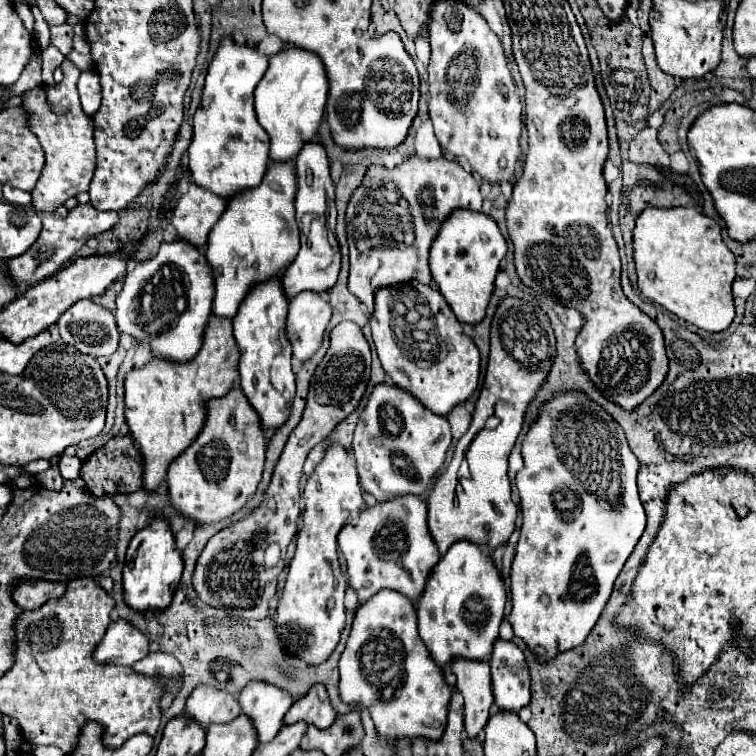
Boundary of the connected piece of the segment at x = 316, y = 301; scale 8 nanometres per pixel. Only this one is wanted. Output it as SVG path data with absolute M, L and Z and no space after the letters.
M302 292L290 300L286 332L294 356L300 362L308 360L318 350L330 316L330 302L318 292Z

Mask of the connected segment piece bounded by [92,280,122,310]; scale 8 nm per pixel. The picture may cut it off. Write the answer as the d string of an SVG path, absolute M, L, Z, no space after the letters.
M118 280L118 282L114 282L102 296L94 296L92 298L92 302L96 302L96 304L100 304L100 306L104 306L104 308L108 308L108 310L114 310L114 304L116 304L116 296L122 292L122 282Z

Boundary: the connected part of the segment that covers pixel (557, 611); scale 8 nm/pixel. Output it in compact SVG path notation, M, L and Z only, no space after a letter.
M568 390L568 392L560 392L558 396L552 396L542 408L538 418L530 424L526 438L522 442L522 458L524 458L524 468L516 474L516 488L520 492L520 506L522 506L522 528L520 528L520 540L516 546L516 556L512 562L512 614L510 614L510 624L514 628L514 636L522 638L526 642L526 646L530 650L542 650L542 652L534 652L536 658L540 662L550 660L552 656L566 652L570 648L580 646L586 636L590 634L590 630L594 628L602 608L606 606L606 600L610 598L612 592L612 584L616 580L616 576L620 574L624 562L628 560L628 556L632 554L634 546L638 544L644 528L646 528L646 514L642 508L642 502L638 498L638 488L636 488L636 476L640 470L640 462L636 460L636 456L632 454L632 450L628 448L624 430L620 428L620 424L598 404L594 404L582 390Z

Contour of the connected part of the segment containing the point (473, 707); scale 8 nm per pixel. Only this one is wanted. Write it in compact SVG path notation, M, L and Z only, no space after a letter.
M454 658L452 672L456 674L456 688L464 696L464 728L470 738L478 736L490 716L494 702L490 688L490 666L486 660Z

